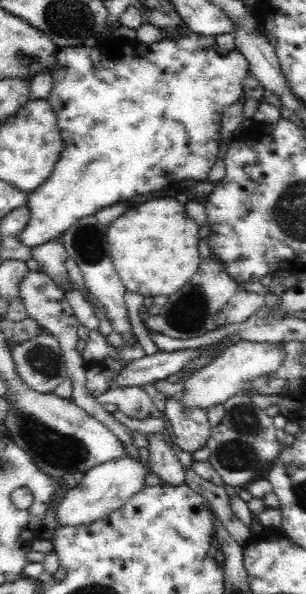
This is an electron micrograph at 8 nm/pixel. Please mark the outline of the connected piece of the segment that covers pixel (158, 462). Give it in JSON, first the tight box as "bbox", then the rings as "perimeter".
{"bbox":[148,434,184,486],"perimeter":[[[159,434],[148,436],[149,469],[158,477],[160,483],[178,486],[184,483],[182,465],[171,447]]]}

